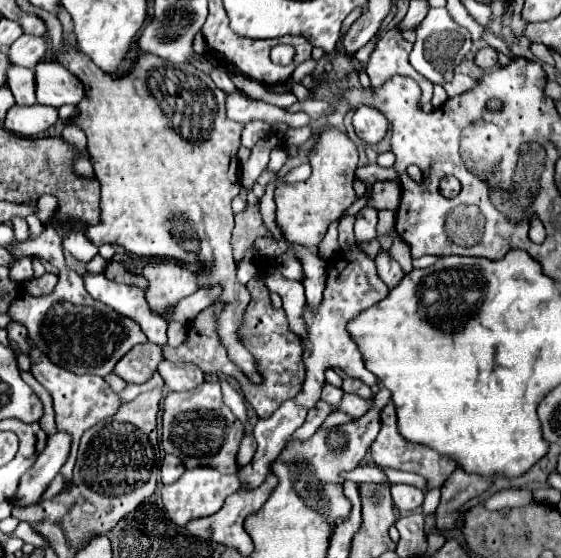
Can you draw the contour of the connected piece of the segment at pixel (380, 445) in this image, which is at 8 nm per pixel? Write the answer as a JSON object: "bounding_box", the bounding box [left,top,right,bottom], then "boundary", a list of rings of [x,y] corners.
{"bounding_box":[371,402,457,490],"boundary":[[[389,402],[381,412],[381,432],[375,438],[375,442],[371,444],[371,456],[377,466],[389,466],[389,468],[397,468],[397,470],[405,470],[405,472],[413,472],[413,474],[423,476],[427,480],[425,490],[441,488],[441,484],[447,480],[447,476],[457,468],[457,462],[453,458],[441,456],[429,446],[413,444],[413,442],[401,438],[401,432],[397,430],[397,416],[395,416],[393,402]]]}

